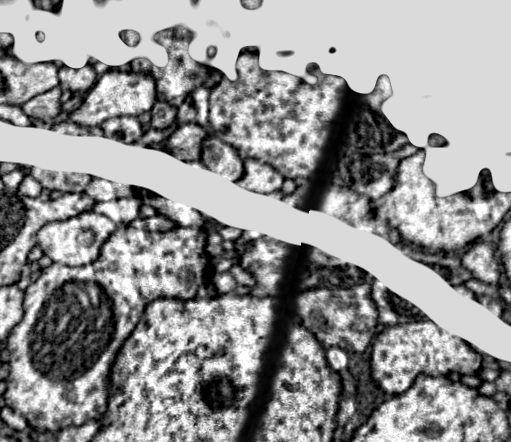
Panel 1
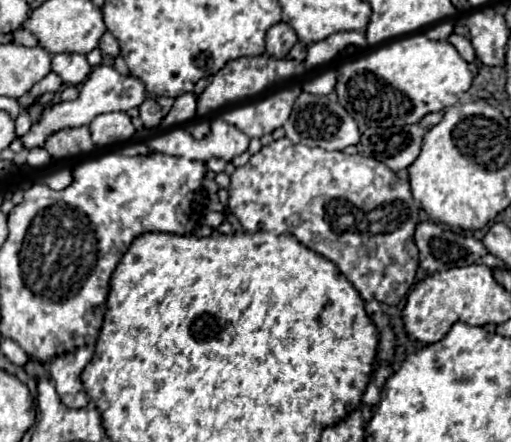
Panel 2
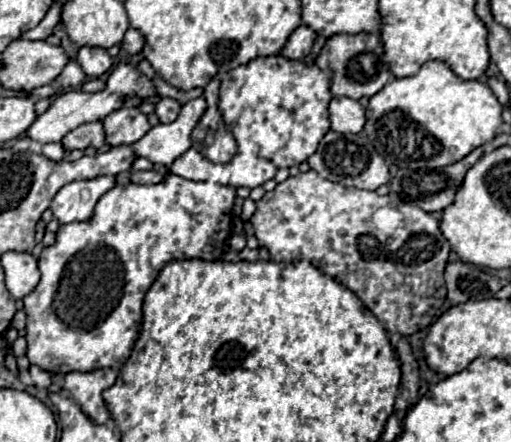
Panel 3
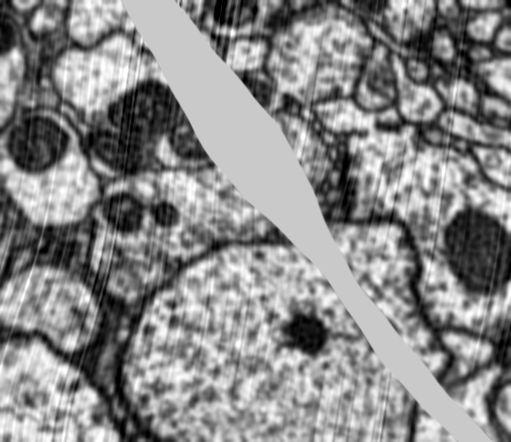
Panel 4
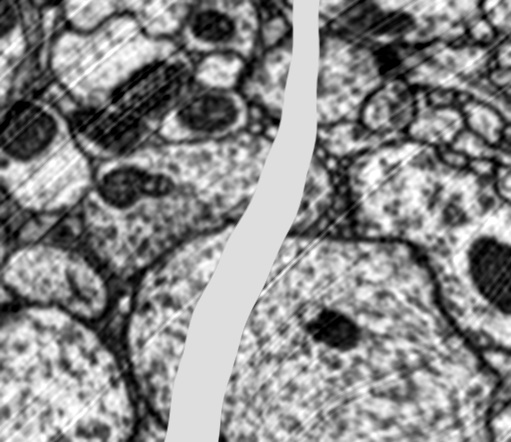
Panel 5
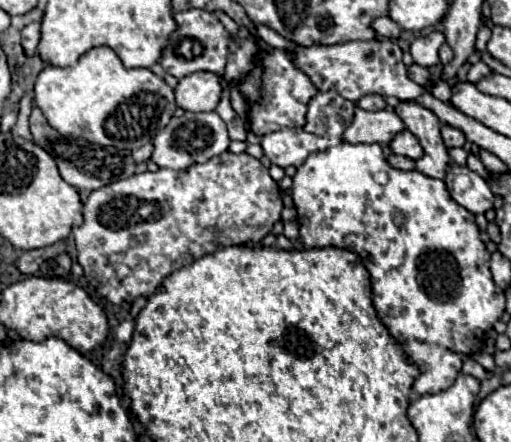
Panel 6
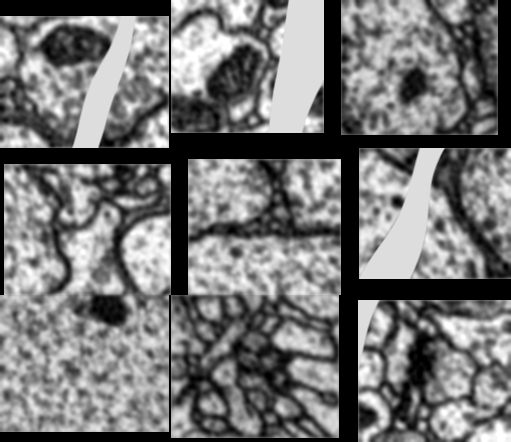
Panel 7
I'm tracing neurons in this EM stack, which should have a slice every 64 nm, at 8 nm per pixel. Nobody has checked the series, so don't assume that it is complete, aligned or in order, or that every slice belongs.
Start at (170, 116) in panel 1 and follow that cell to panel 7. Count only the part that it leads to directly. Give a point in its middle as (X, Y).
(178, 366)

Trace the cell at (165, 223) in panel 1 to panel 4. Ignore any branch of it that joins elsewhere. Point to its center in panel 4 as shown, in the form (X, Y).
(435, 137)

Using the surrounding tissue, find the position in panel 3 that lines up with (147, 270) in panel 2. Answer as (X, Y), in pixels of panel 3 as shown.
(172, 298)

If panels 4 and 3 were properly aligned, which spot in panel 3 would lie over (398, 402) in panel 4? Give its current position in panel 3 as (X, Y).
(134, 417)

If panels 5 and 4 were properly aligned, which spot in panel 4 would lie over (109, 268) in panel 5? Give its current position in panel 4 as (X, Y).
(109, 292)

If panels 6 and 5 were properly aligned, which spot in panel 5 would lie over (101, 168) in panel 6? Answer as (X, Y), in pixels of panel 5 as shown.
(111, 137)

